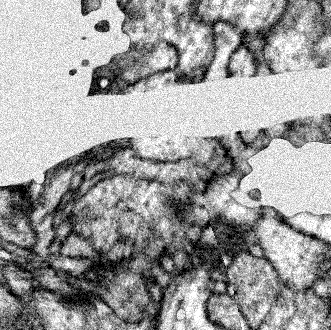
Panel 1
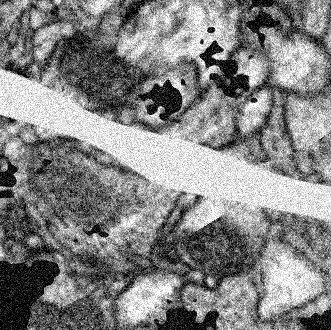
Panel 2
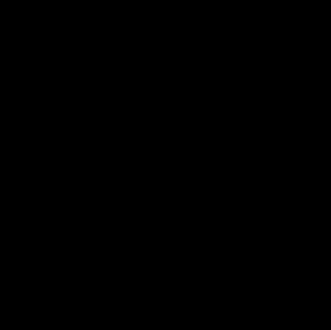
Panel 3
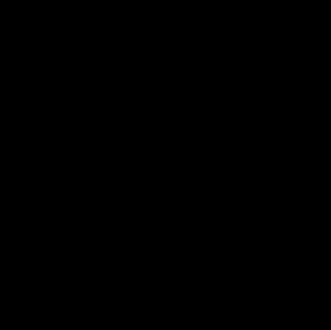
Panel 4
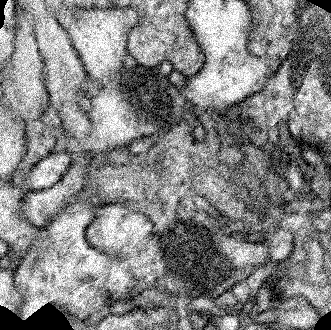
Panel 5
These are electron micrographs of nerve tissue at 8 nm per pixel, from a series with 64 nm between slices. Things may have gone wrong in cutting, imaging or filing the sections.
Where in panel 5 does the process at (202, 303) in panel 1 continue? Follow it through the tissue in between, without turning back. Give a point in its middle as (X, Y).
(231, 73)

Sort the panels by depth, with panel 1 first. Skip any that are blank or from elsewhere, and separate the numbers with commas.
1, 5, 2

